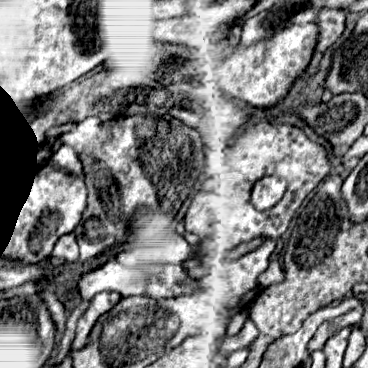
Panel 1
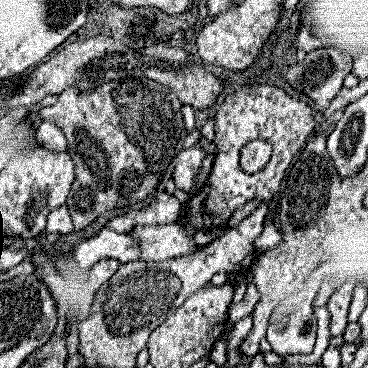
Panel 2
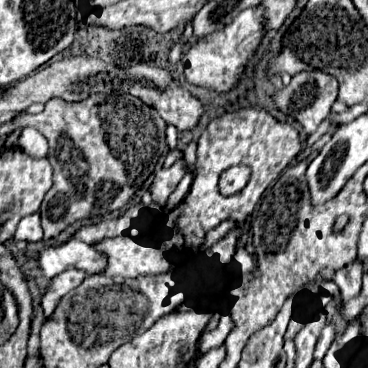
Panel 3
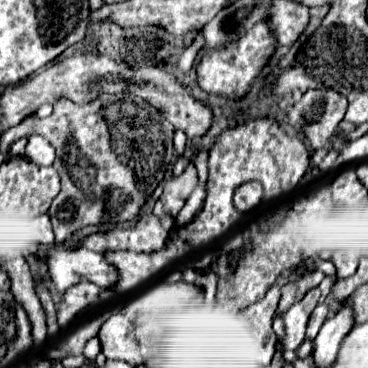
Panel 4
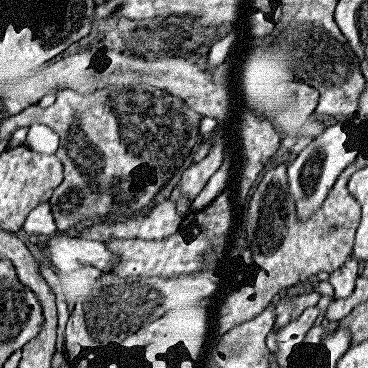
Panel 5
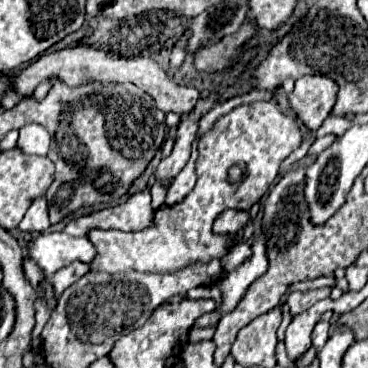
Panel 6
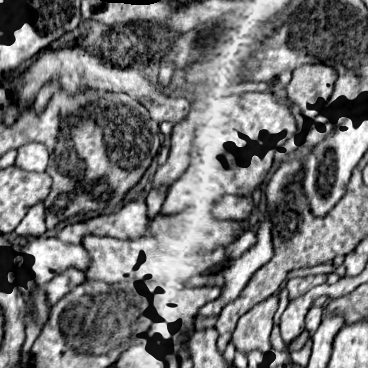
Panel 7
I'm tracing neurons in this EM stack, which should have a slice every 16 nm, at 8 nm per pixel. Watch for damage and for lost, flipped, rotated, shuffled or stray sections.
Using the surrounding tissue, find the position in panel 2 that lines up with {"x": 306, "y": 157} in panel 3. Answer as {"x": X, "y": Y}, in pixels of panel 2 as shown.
{"x": 323, "y": 133}

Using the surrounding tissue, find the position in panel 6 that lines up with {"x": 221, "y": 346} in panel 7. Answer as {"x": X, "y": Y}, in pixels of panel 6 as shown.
{"x": 219, "y": 358}

